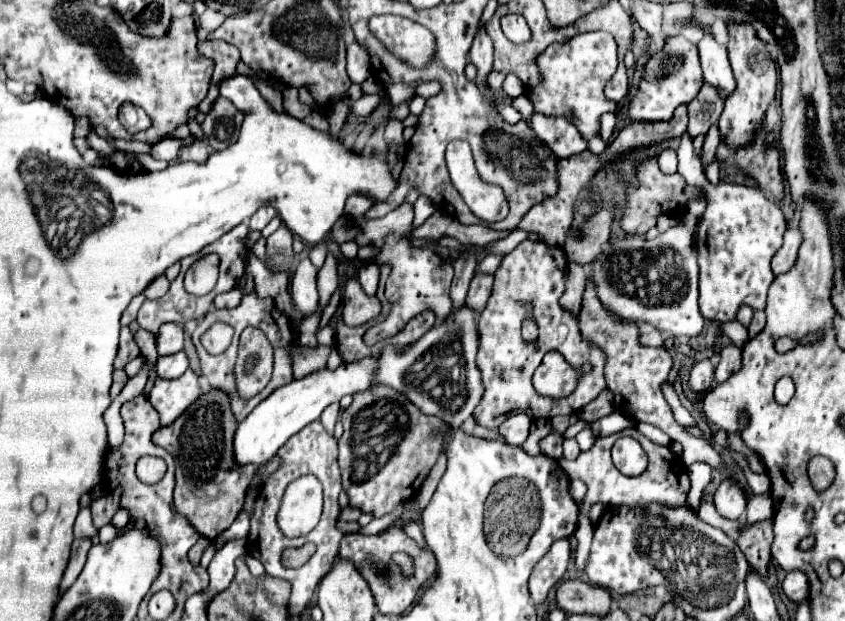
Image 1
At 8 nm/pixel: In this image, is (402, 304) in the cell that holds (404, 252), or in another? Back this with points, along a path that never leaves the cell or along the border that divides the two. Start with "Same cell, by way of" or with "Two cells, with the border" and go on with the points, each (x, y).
Same cell, by way of (408, 280)

